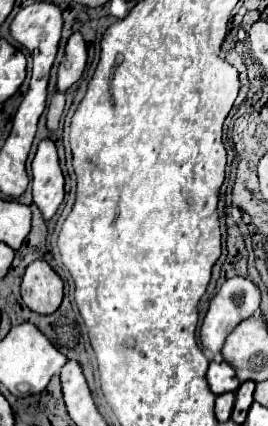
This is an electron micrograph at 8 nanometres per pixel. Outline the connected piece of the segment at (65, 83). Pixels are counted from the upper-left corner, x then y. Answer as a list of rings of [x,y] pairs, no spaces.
[[[72,34],[66,44],[66,54],[58,66],[58,92],[66,92],[76,84],[86,66],[86,42],[82,34]]]

